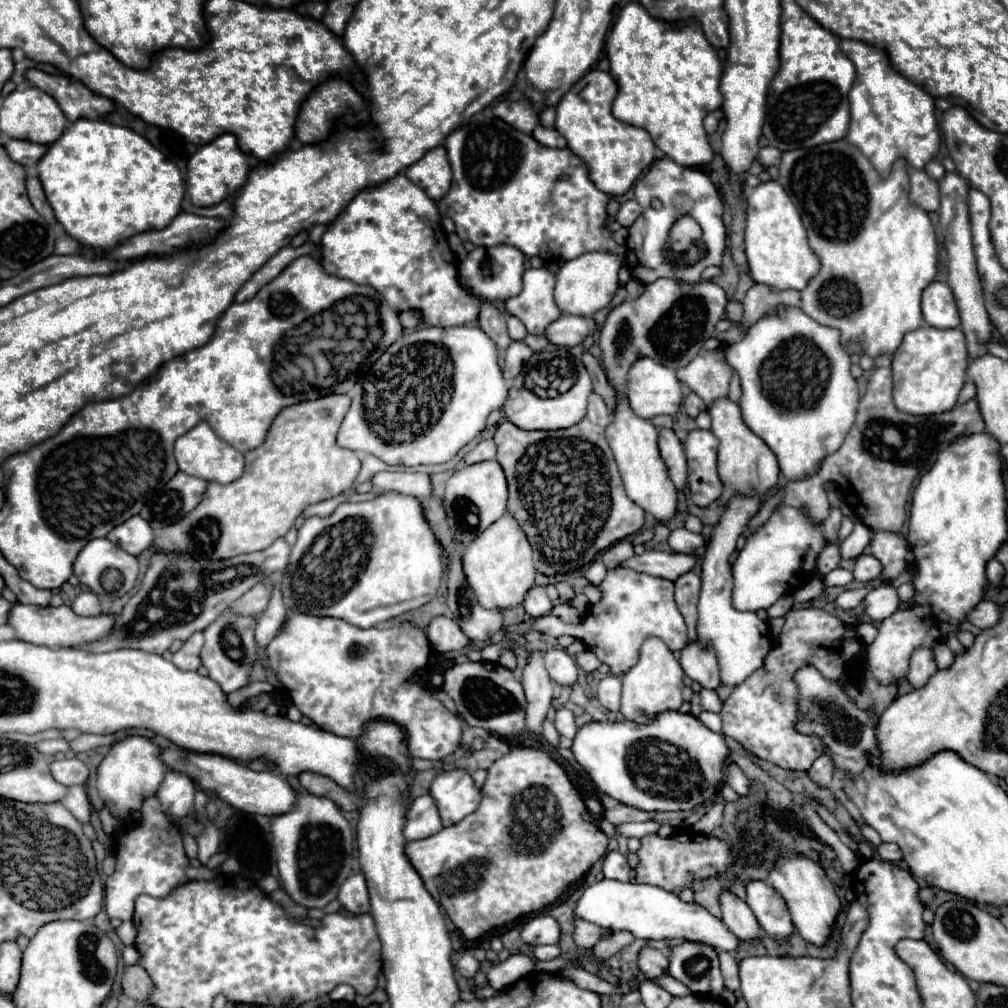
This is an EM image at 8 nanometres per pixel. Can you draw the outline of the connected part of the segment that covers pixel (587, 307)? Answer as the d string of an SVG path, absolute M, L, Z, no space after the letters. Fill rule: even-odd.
M609 250L587 252L575 260L565 262L557 272L557 284L555 284L555 302L561 308L561 312L573 316L593 316L597 310L605 308L619 288L617 272L623 264L625 258Z

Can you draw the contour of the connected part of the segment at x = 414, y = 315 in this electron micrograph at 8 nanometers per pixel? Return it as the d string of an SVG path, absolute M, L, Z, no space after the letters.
M407 310L399 314L403 328L417 328L421 324L421 314L417 310Z

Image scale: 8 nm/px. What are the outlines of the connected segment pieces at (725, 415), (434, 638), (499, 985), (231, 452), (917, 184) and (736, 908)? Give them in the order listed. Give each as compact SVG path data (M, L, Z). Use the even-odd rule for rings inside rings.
M727 398L717 400L709 408L709 414L713 420L711 432L719 438L717 463L719 478L723 482L723 486L735 496L737 494L741 494L741 496L749 496L749 494L767 496L771 490L775 490L777 482L779 482L777 458L769 450L769 446L745 426L745 422L741 420L739 406Z
M445 616L433 618L433 622L427 626L427 636L437 652L453 652L463 650L469 644L469 638L461 632L455 620L449 620Z
M515 954L509 956L505 962L493 966L487 972L487 982L495 988L495 990L503 990L505 986L513 986L521 976L527 976L533 970L533 960L523 956L523 954Z
M207 422L197 424L193 430L189 430L187 434L183 434L177 442L175 442L175 460L179 464L179 470L189 474L189 476L197 476L203 478L207 482L221 482L221 484L229 484L235 482L237 478L241 478L243 474L243 464L245 458L241 452L237 452L231 444L227 444L225 440L221 440Z
M911 170L909 200L925 212L939 210L939 184L925 174L925 170Z
M721 892L721 910L725 926L741 940L741 942L757 942L759 940L759 922L747 902L737 898L731 892Z

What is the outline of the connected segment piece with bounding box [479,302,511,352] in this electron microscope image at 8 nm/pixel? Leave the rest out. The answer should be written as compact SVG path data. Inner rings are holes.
M483 302L479 314L479 326L497 344L501 352L511 344L511 338L507 334L507 316L501 310L497 310L491 302Z

